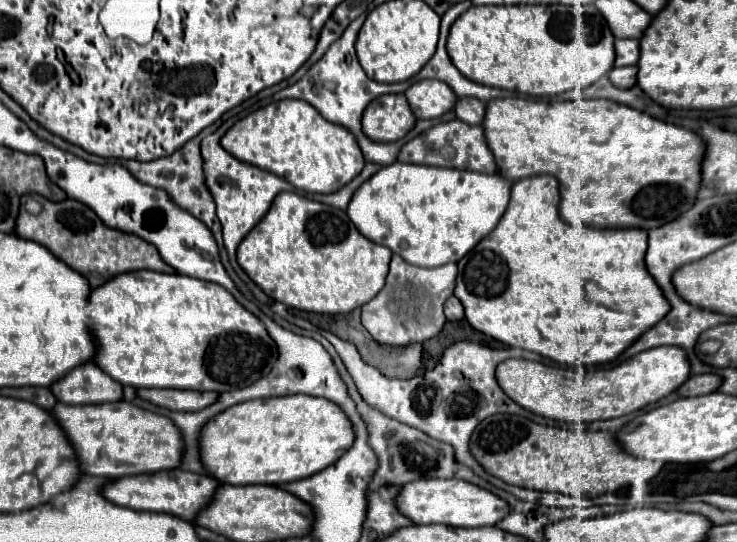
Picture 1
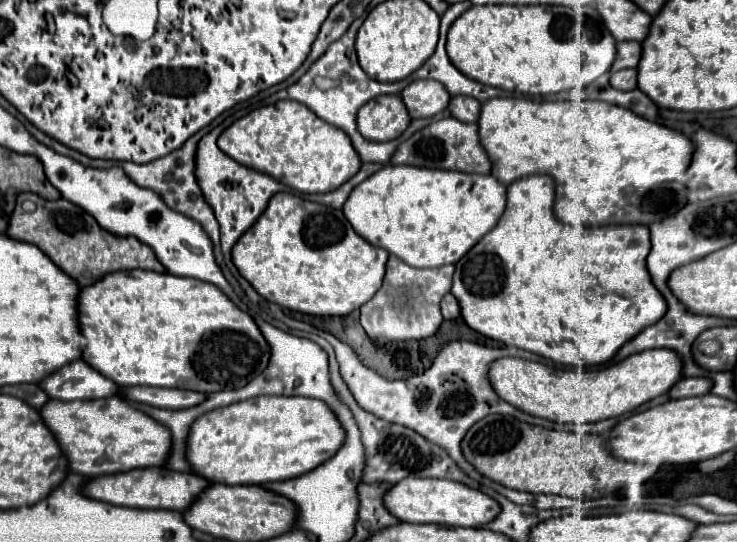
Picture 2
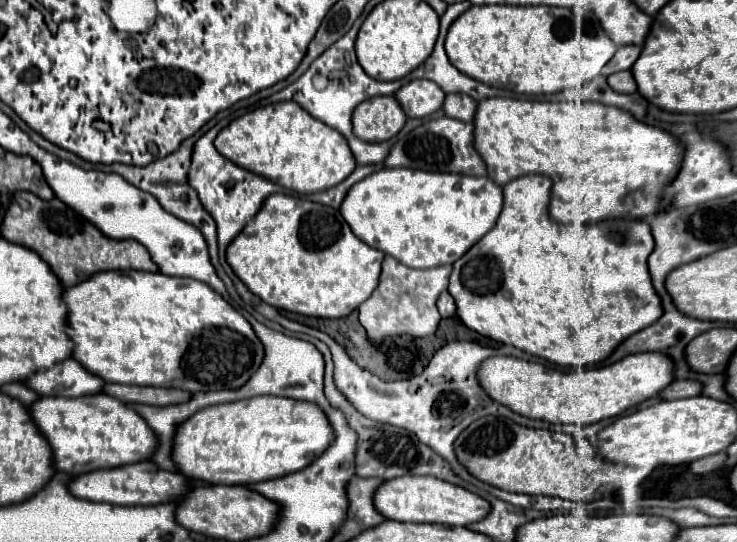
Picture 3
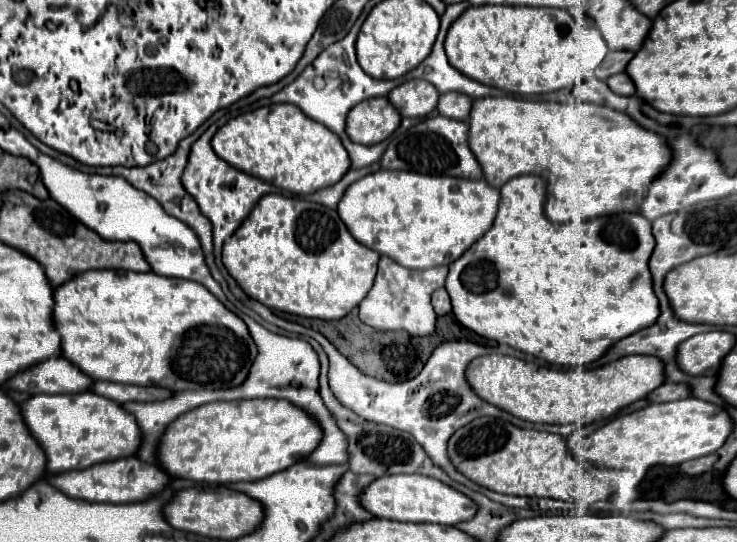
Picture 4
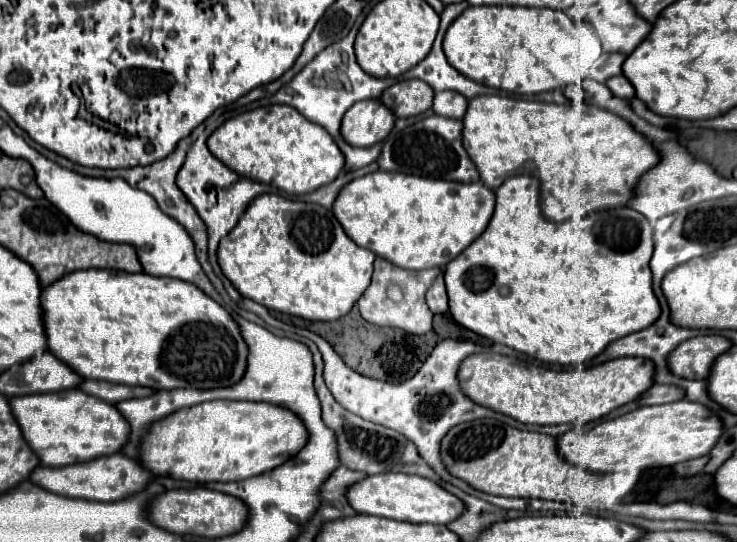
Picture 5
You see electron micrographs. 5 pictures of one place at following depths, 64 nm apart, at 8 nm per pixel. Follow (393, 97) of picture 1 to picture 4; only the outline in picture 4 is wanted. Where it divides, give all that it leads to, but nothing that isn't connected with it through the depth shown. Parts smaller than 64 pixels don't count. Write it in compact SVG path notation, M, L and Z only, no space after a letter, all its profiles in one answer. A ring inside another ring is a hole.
M370 98L356 104L346 120L346 134L356 144L378 144L400 124L400 116L386 98Z

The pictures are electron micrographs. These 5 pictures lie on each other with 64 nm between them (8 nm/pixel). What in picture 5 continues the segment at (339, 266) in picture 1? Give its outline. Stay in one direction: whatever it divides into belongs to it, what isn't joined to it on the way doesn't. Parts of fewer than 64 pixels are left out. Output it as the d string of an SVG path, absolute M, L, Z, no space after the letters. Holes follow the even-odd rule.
M278 194L256 196L240 216L238 224L218 244L218 264L222 274L244 298L250 298L268 310L300 316L312 322L338 320L350 312L358 296L370 284L374 258L374 252L360 248L346 236L330 210L318 204L288 200Z

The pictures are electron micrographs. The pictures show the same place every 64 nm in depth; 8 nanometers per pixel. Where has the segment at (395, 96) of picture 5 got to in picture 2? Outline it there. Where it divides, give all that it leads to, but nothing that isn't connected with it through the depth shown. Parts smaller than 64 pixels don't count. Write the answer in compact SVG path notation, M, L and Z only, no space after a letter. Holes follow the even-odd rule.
M414 80L400 92L400 98L410 118L430 118L450 102L450 94L436 80Z

